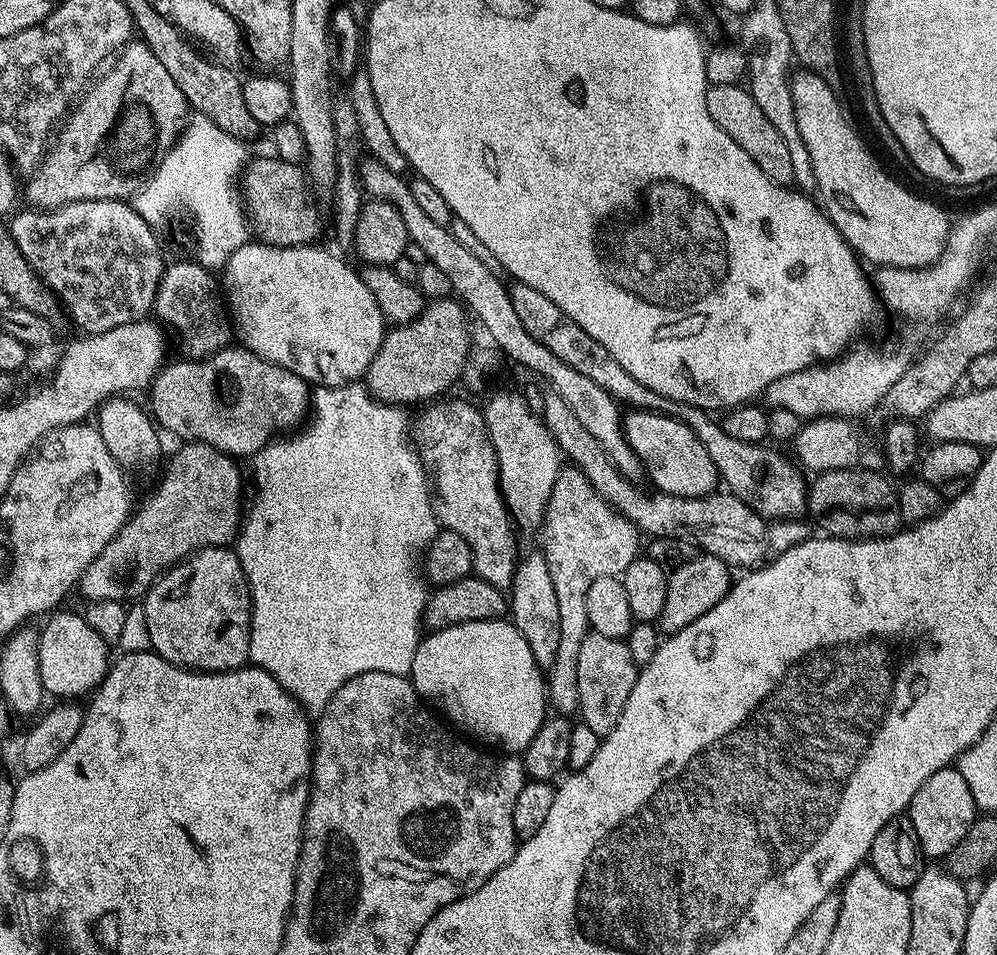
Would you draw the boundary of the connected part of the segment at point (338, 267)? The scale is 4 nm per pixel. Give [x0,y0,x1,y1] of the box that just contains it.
[222,240,388,387]

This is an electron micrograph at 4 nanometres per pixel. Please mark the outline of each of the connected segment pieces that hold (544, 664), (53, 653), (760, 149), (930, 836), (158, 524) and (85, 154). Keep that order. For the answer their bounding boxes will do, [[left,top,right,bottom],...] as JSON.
[[510,551,562,670],[39,611,110,698],[706,84,794,186],[906,766,978,858],[78,442,244,604],[29,44,189,210]]

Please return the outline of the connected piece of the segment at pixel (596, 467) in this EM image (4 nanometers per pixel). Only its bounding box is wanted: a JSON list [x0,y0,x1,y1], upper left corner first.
[542,390,767,568]

